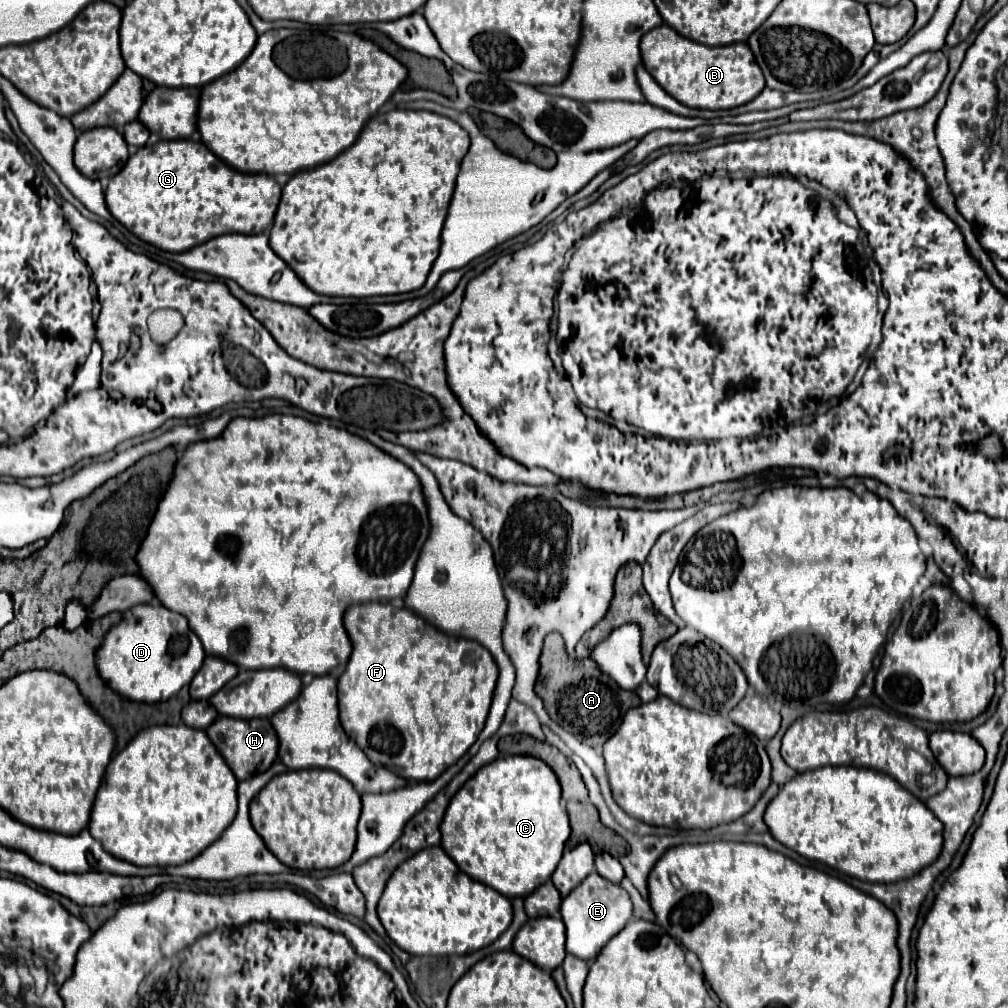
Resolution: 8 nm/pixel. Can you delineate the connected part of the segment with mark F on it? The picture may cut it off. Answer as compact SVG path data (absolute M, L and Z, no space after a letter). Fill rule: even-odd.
M384 602L350 606L344 612L344 628L352 640L350 660L338 678L340 724L344 732L358 744L358 748L368 756L372 764L384 766L400 778L438 778L478 740L478 734L484 728L492 692L498 680L498 666L494 658L477 642L446 635L416 616L412 610L398 610ZM478 651L479 660L464 660L468 654L472 654L472 658L478 656ZM432 686L442 688L442 698L436 694L436 702L432 702Z

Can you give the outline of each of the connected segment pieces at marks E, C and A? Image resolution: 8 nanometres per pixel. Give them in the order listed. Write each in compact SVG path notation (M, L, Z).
M592 872L584 882L574 888L560 906L562 922L566 926L566 950L582 960L594 960L604 944L616 936L628 920L632 920L632 902L626 890L618 884L604 880L600 874Z
M506 756L482 766L450 800L440 824L442 848L470 878L490 886L506 898L528 896L556 870L564 842L570 836L566 810L560 806L560 784L542 760L534 756Z
M556 632L548 634L544 640L540 656L540 672L534 690L544 700L550 718L592 748L602 748L602 744L622 724L624 714L630 708L642 704L634 692L622 690L612 678L602 674L596 664L588 662L588 670L578 670L578 666L566 656L564 640Z

